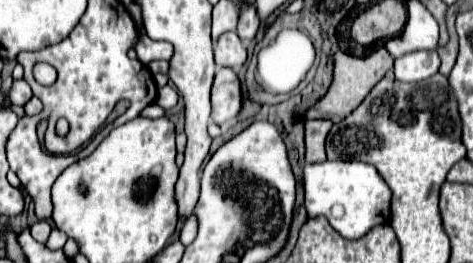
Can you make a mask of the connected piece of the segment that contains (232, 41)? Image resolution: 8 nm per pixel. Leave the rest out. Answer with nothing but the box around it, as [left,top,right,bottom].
[214,31,246,69]

